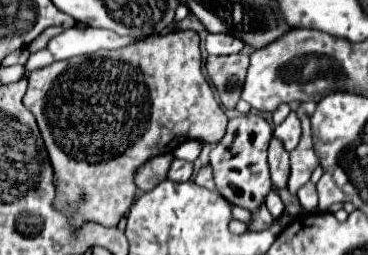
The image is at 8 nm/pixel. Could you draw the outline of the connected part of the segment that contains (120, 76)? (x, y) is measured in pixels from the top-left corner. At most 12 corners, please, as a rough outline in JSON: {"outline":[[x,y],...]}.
{"outline":[[194,30],[28,74],[54,204],[118,222],[134,172],[228,118]]}

